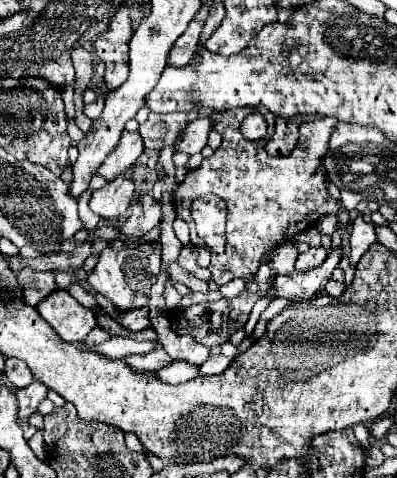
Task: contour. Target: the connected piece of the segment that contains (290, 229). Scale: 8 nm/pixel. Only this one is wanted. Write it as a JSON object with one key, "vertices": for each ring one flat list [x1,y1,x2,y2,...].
{"vertices":[[236,109,236,111,212,113,212,129,222,135,222,145,214,151,212,157,206,157,198,169,188,171,186,179,174,191,176,211,184,219,188,217,192,199,196,199,200,195,206,195,206,193,214,193,214,195,222,197,224,203,226,203,226,207,228,207,226,251,222,255,212,255,212,263,208,267,210,273,212,273,212,281,216,285,224,285,224,283,228,283,228,281,232,281,236,277,252,277,252,275,256,275,258,265,260,265,262,257,268,251,272,251,274,247,278,247,278,245,282,245,286,241,292,241,298,233,306,231,308,227,314,227,320,217,338,215,338,211,340,211,338,201,332,199,328,195,328,191,326,191,326,185,324,185,324,177,326,175,324,175,324,167,322,167,324,151,328,151,330,131,338,123,338,119,318,117,318,119,306,119,306,121,302,121,302,125,300,125,300,139,298,139,298,145,294,147,294,151,288,157,284,157,284,159,276,159,276,157,270,157,264,151,266,139,248,141,240,133,240,123,242,123,242,119,250,111,252,109]]}

